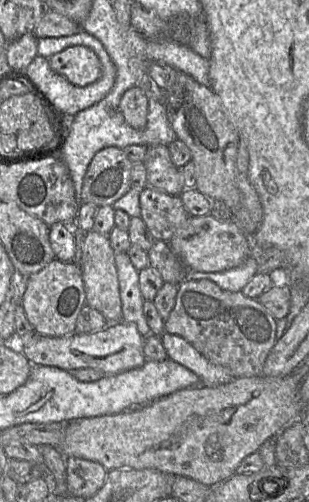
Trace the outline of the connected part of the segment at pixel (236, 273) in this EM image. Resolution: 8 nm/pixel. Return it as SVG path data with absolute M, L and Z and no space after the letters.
M249 256L241 265L214 273L189 272L187 279L209 280L221 289L231 292L242 291L252 277L257 273L257 261Z

